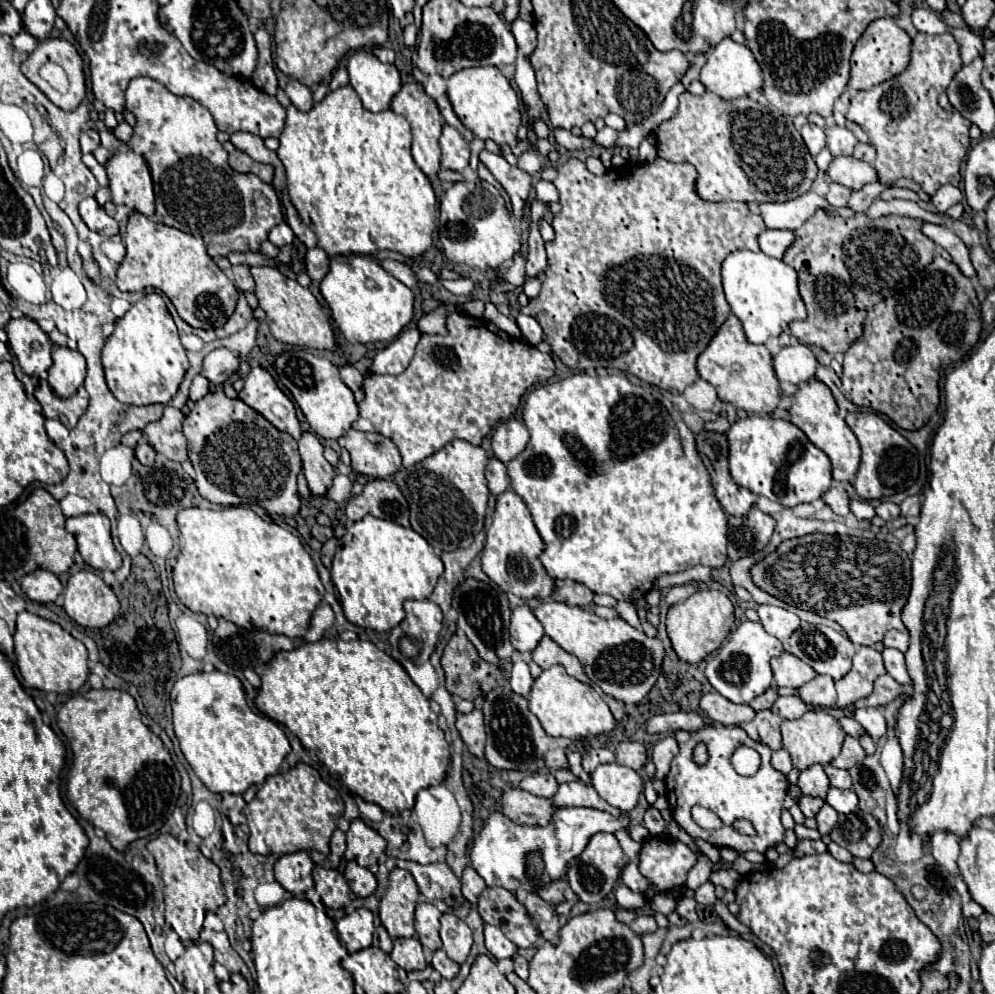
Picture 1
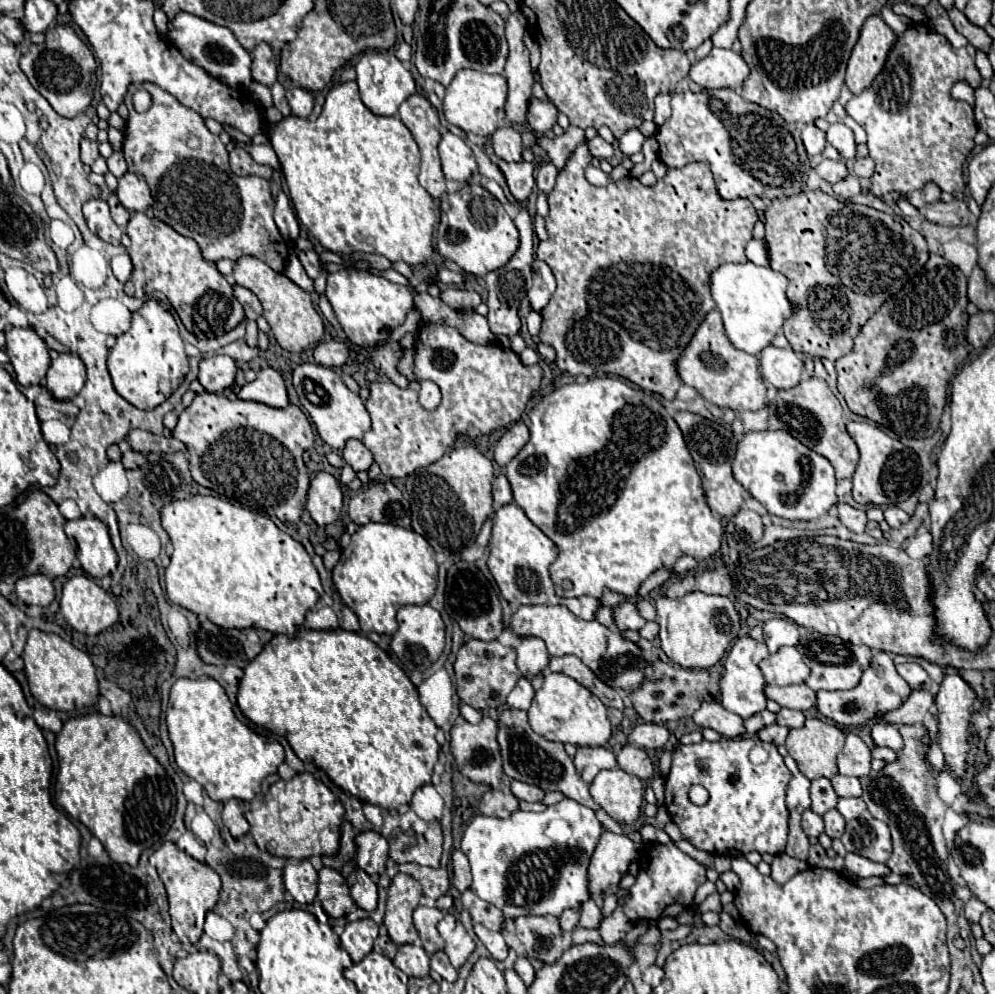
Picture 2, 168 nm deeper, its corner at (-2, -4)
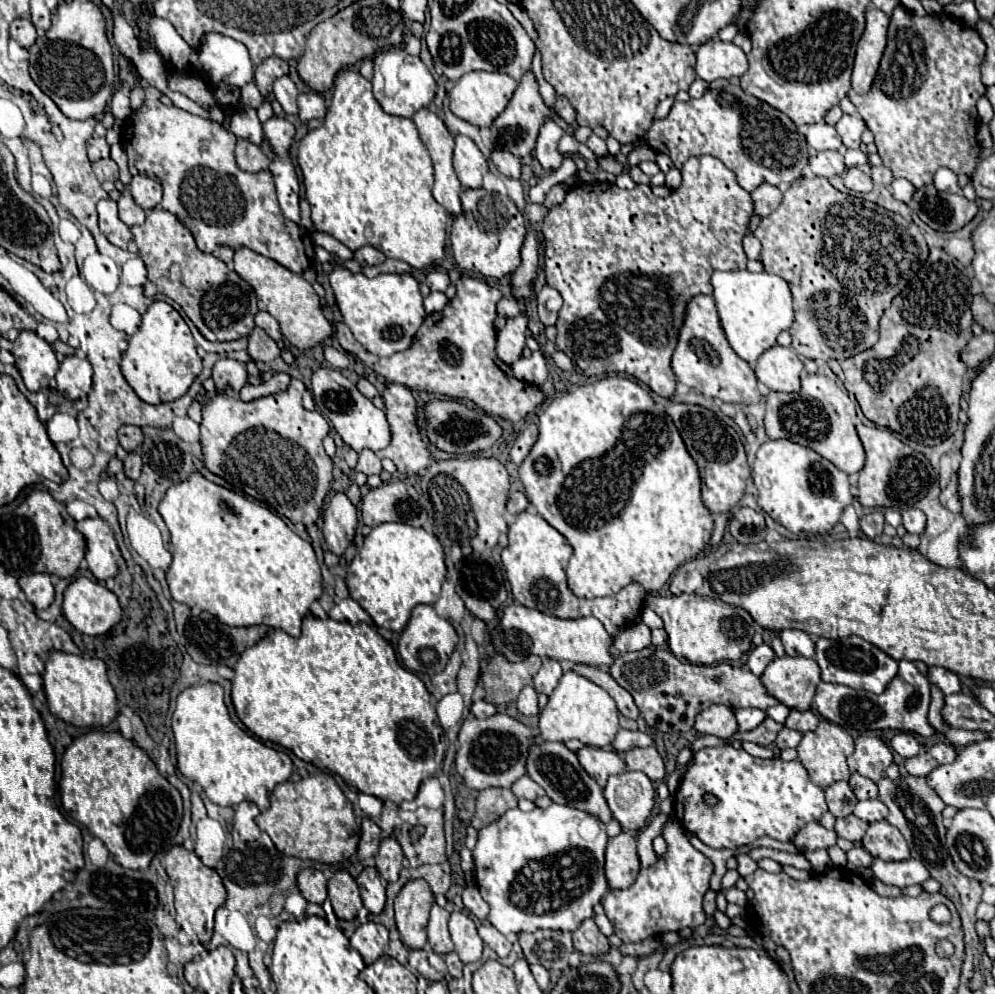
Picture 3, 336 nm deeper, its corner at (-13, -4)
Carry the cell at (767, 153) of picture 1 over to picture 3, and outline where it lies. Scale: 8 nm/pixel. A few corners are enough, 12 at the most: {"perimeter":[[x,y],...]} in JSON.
{"perimeter":[[740,85],[674,103],[644,139],[718,157],[750,193],[808,165],[792,119]]}

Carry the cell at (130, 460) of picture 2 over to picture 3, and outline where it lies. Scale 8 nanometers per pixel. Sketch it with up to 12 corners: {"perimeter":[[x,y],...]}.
{"perimeter":[[128,453],[124,459],[126,477],[138,479],[142,473],[142,457]]}

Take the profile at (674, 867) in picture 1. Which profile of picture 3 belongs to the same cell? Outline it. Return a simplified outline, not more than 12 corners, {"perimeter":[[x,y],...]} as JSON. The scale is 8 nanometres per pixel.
{"perimeter":[[670,817],[668,851],[606,915],[624,943],[706,921],[712,861]]}

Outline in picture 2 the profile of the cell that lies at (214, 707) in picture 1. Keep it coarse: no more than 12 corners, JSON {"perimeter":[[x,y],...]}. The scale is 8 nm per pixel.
{"perimeter":[[177,679],[177,767],[213,801],[251,801],[285,761],[215,679]]}

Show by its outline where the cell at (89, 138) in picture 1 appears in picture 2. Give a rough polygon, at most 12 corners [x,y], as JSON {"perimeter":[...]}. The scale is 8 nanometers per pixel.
{"perimeter":[[81,139],[81,161],[93,165],[99,157],[97,143]]}

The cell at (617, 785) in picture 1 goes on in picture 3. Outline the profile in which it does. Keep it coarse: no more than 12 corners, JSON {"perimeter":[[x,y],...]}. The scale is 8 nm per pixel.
{"perimeter":[[640,771],[612,775],[604,797],[626,831],[646,825],[652,781]]}

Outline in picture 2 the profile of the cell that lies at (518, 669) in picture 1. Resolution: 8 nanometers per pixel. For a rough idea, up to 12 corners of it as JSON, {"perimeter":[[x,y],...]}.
{"perimeter":[[525,677],[507,695],[507,705],[527,711],[533,701],[531,683]]}

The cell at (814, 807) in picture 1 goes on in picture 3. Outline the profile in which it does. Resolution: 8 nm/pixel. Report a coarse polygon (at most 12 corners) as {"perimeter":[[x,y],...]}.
{"perimeter":[[808,823],[796,835],[800,849],[828,849],[836,831]]}

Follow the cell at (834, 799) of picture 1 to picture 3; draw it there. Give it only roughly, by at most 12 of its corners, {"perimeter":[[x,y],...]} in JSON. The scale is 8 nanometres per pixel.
{"perimeter":[[878,799],[858,801],[854,815],[862,821],[882,821],[886,805]]}

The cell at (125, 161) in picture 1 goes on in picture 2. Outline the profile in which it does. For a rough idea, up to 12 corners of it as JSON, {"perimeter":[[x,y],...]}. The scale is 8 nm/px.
{"perimeter":[[139,173],[119,179],[117,197],[125,209],[147,211],[151,191]]}

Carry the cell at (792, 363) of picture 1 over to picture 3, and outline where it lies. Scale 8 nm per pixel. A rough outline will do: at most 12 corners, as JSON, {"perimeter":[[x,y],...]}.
{"perimeter":[[774,345],[754,373],[772,391],[800,391],[804,365],[792,347]]}

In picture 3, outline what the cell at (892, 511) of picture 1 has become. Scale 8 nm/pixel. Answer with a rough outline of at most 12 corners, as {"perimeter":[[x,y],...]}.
{"perimeter":[[920,509],[901,510],[908,533],[922,535],[926,515]]}

